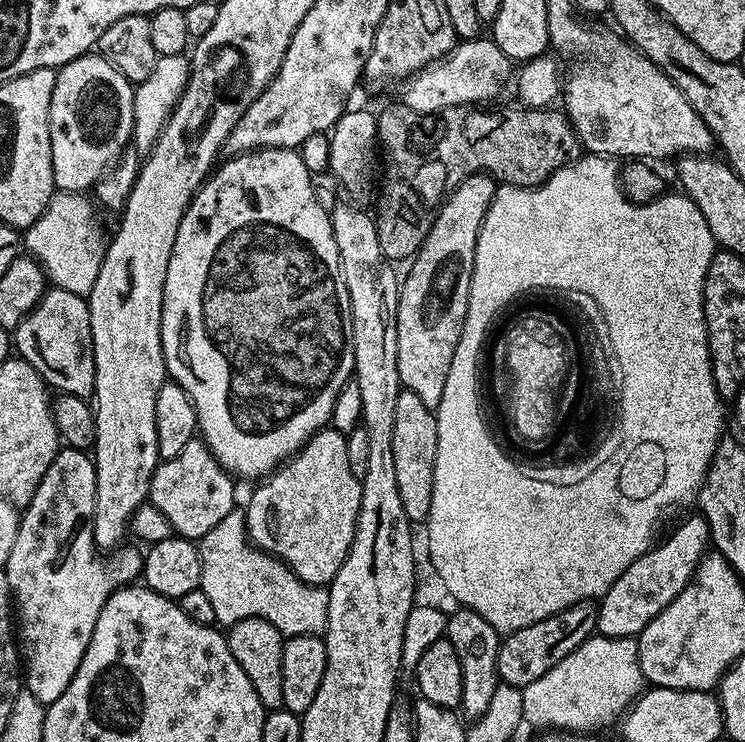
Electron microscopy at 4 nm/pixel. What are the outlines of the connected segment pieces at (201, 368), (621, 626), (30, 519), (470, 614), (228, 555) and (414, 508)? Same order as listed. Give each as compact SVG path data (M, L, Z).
M257 148L255 152L225 159L200 185L196 197L189 202L178 226L178 238L174 238L174 250L166 270L162 346L167 375L181 384L186 394L190 394L196 407L199 435L214 458L233 477L245 476L251 482L271 476L285 460L295 456L315 432L331 421L338 390L342 390L344 383L354 376L354 342L346 331L346 322L352 319L350 294L346 290L346 278L342 278L338 242L334 242L329 209L320 205L312 176L300 154L291 148Z
M693 514L685 524L678 525L662 540L634 562L630 562L630 566L622 570L614 586L610 586L608 593L599 597L596 623L596 632L599 635L610 639L639 637L643 628L655 616L662 614L662 610L666 610L666 606L670 606L670 602L674 602L678 594L682 594L686 582L690 582L698 562L705 556L710 544L706 518Z
M61 447L56 453L54 462L50 466L50 470L46 470L46 474L42 478L42 482L38 486L38 490L34 494L34 498L29 502L28 507L23 509L20 517L20 525L18 526L18 538L14 538L14 550L10 550L10 558L2 566L2 570L8 575L8 584L12 587L12 598L14 601L14 616L18 621L18 647L22 657L22 684L30 694L34 694L34 698L38 698L38 702L45 706L58 702L58 698L62 698L62 694L66 694L66 686L70 686L70 682L74 678L74 674L78 670L78 666L82 662L82 654L86 654L86 646L90 646L90 638L94 634L94 622L98 622L98 614L102 614L102 606L106 606L106 602L110 598L110 594L115 592L121 586L128 586L133 583L132 580L141 575L144 571L144 557L141 549L128 548L129 546L121 546L103 560L101 553L98 551L94 542L94 498L96 497L96 466L93 457L87 451L79 448Z
M463 606L455 610L456 613L448 616L446 638L450 646L454 646L454 654L458 654L458 662L462 666L462 698L459 711L469 721L475 722L484 713L486 706L490 706L490 698L494 698L494 690L497 684L501 683L498 674L498 650L502 636L494 630L494 626L490 626L490 622L486 622L486 618L482 618L482 614Z
M233 510L199 541L200 586L214 609L216 624L231 626L246 618L262 618L270 622L283 636L320 636L328 629L328 589L318 584L307 584L298 579L287 566L270 552L253 546L248 538L244 513Z
M401 390L394 409L394 471L398 481L398 494L402 497L402 506L406 510L406 518L413 522L427 521L430 514L430 498L434 494L434 462L438 454L438 426L436 413L427 408L418 394Z

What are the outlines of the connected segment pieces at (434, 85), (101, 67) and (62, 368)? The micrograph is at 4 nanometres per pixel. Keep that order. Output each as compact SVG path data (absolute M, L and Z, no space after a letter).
M491 38L461 39L444 59L436 60L434 63L426 65L421 72L416 72L414 75L408 77L407 80L403 81L401 88L404 89L401 90L398 100L399 103L404 104L407 108L415 112L441 112L459 104L476 106L484 102L480 100L494 99L499 94L500 87L507 80L509 83L513 72L513 61L509 60L506 54L502 54L502 50L498 50L498 46Z
M99 54L74 58L57 71L48 121L54 182L59 191L87 193L129 147L134 136L133 91L132 83Z
M52 286L14 329L19 359L30 362L49 389L69 396L91 397L96 390L94 334L90 334L90 310L85 297Z

